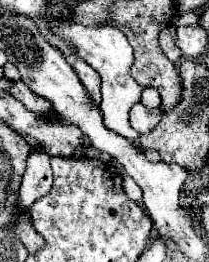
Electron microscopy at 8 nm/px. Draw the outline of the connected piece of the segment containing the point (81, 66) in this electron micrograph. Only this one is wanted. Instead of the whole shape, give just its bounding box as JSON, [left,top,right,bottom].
[74,60,100,102]

